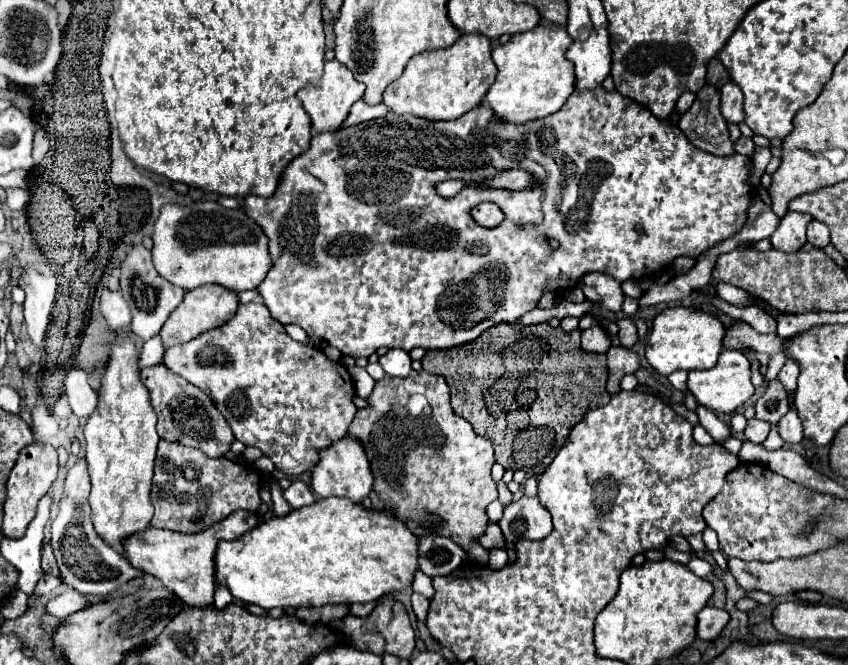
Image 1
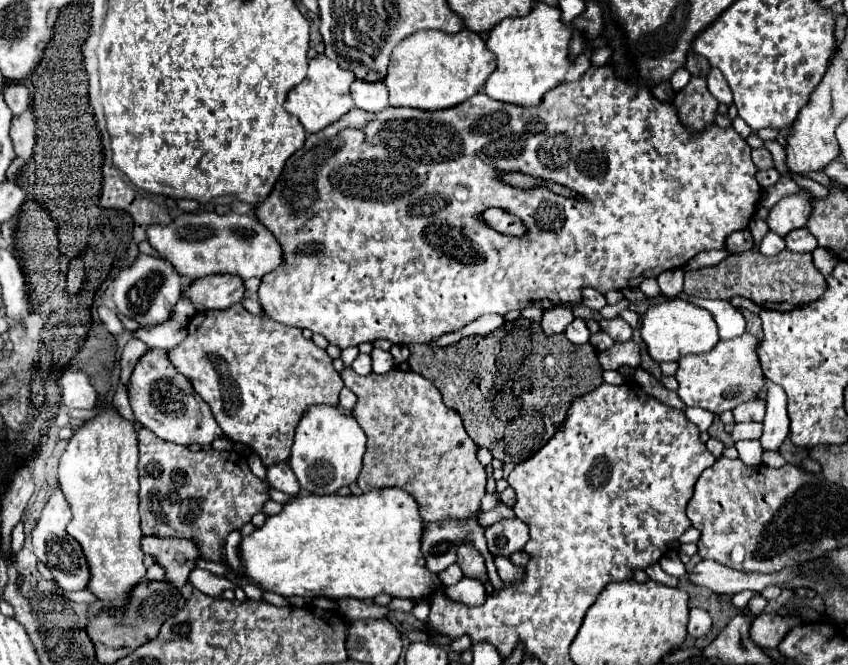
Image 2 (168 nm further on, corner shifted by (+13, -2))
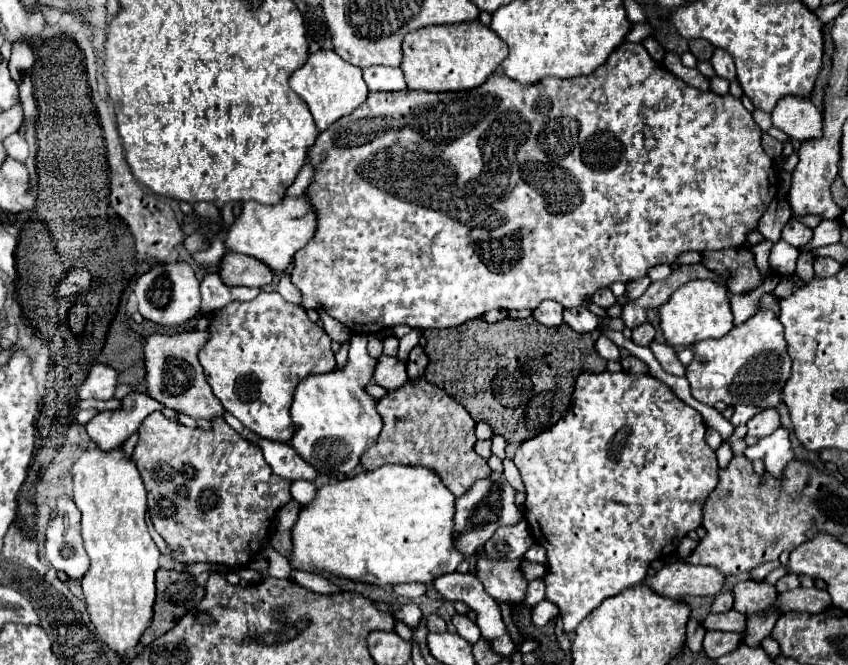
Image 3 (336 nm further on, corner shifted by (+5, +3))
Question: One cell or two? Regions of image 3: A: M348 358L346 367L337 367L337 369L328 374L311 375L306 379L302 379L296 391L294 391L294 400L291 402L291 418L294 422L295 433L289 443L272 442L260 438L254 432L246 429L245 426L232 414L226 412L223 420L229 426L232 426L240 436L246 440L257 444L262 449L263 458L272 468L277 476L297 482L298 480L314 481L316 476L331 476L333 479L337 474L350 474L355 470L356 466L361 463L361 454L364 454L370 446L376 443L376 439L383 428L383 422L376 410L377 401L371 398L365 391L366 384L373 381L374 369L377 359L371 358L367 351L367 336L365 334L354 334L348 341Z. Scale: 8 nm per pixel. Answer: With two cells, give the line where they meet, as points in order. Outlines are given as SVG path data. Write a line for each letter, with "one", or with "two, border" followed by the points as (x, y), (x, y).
A: two, border (289, 442), (293, 449), (318, 474)

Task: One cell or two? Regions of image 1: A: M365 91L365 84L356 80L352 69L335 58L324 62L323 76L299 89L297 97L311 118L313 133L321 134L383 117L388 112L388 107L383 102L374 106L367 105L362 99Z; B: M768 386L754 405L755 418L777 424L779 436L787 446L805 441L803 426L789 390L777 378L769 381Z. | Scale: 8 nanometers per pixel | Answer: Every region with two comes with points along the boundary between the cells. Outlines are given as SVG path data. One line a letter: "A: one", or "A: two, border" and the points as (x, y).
A: two, border (361, 98), (350, 107), (346, 117), (339, 125), (340, 127)
B: two, border (792, 404), (786, 413), (775, 423)

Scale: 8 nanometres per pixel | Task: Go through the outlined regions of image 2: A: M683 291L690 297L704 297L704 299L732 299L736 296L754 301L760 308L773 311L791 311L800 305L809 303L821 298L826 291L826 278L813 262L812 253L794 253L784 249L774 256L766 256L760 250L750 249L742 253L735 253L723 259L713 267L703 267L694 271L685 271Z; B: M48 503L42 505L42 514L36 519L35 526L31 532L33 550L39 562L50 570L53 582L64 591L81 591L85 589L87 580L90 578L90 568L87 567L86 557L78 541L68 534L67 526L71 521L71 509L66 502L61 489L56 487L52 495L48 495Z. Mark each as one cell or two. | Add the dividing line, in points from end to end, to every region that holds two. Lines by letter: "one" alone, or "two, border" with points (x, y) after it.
A: one
B: one

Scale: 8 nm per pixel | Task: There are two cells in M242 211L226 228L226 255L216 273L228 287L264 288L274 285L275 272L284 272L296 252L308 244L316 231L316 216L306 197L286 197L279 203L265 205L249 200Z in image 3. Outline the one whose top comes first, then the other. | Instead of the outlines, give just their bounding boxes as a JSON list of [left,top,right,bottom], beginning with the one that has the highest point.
[[225,197,316,272],[216,251,275,289]]

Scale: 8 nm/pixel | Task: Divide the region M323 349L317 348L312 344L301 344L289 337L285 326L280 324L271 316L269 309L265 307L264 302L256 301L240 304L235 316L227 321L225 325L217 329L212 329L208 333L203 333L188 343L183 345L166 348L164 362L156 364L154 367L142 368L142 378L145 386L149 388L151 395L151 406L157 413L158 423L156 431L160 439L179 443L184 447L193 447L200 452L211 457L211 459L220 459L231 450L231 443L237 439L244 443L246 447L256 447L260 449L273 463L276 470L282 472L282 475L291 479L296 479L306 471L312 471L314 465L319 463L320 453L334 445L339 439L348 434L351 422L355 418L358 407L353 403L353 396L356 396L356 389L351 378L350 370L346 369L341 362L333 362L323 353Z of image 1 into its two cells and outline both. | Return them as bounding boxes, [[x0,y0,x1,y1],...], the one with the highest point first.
[[163,300,358,479],[142,363,235,459]]

